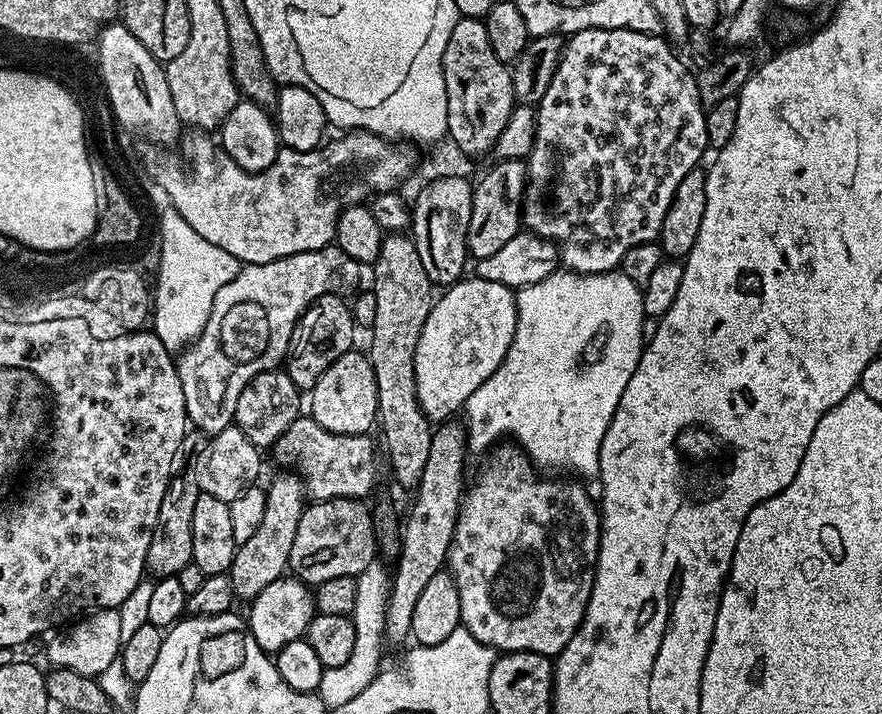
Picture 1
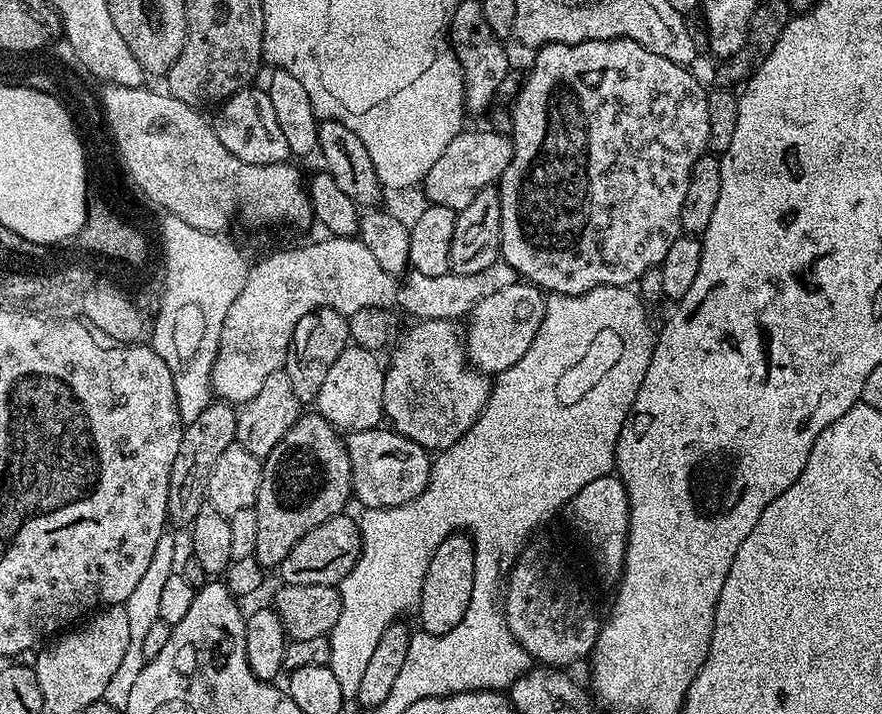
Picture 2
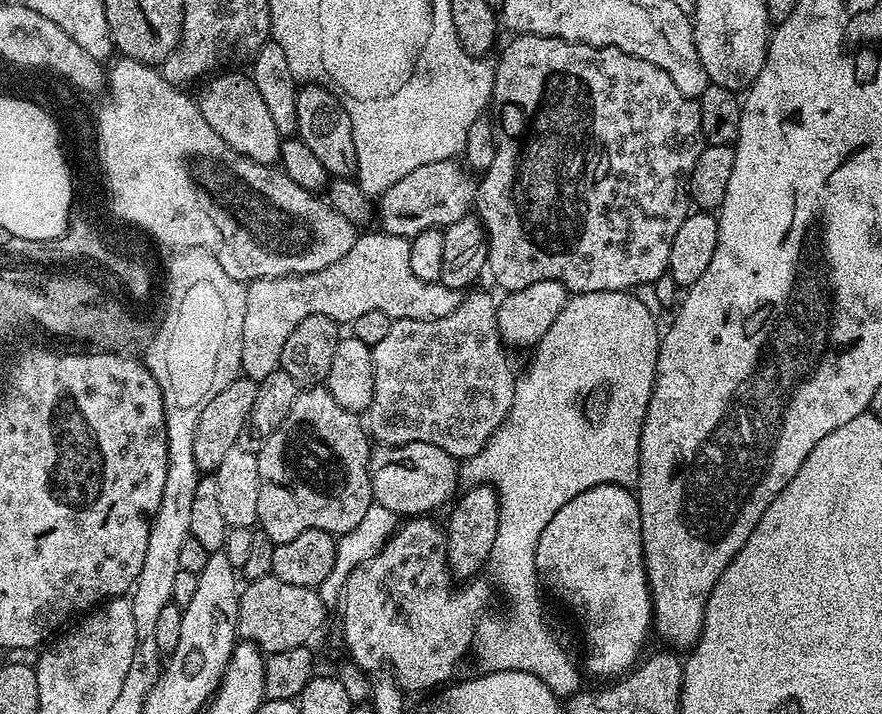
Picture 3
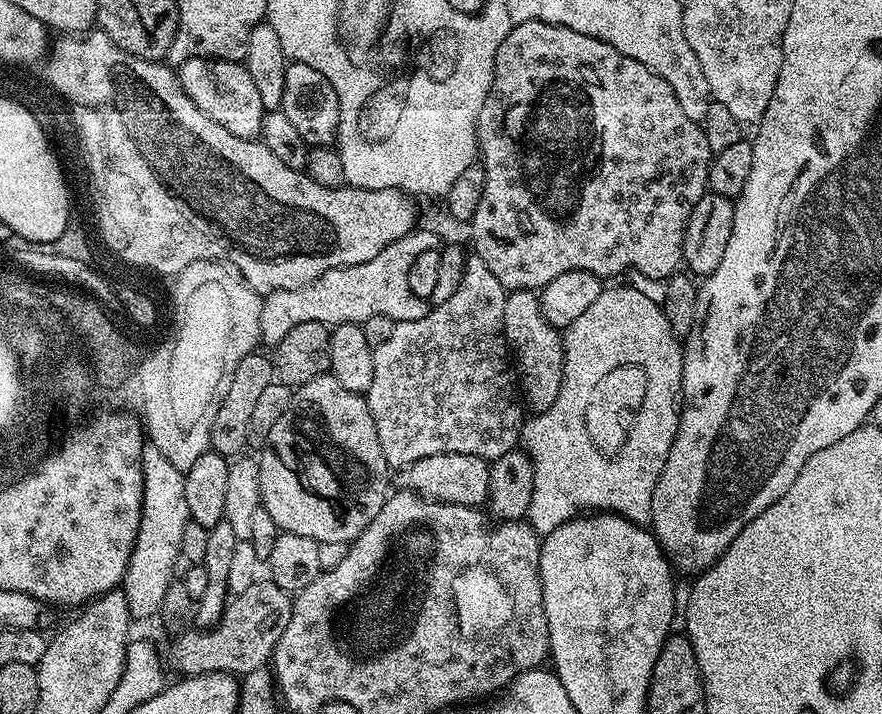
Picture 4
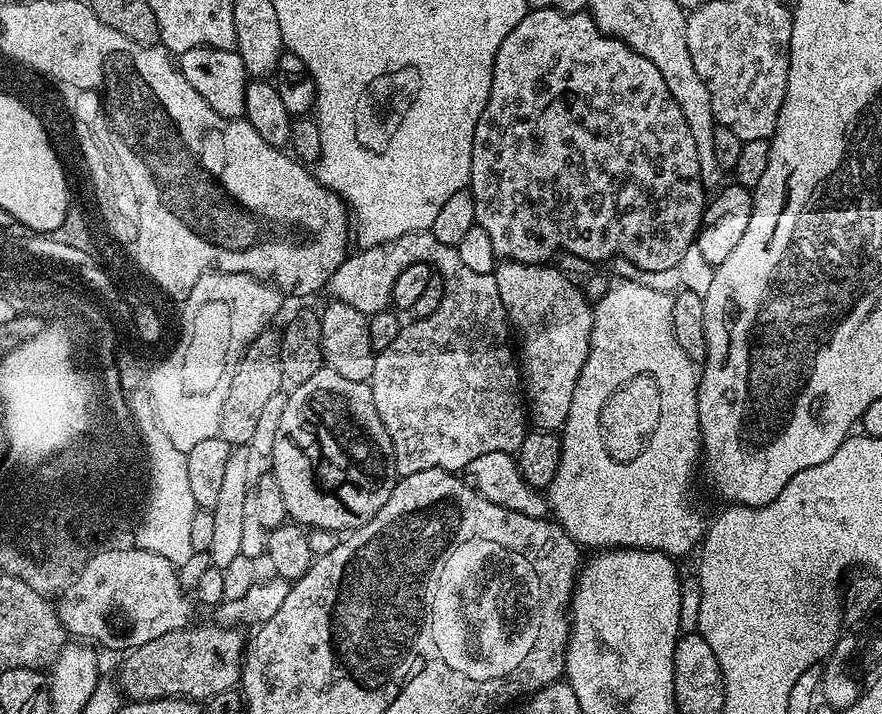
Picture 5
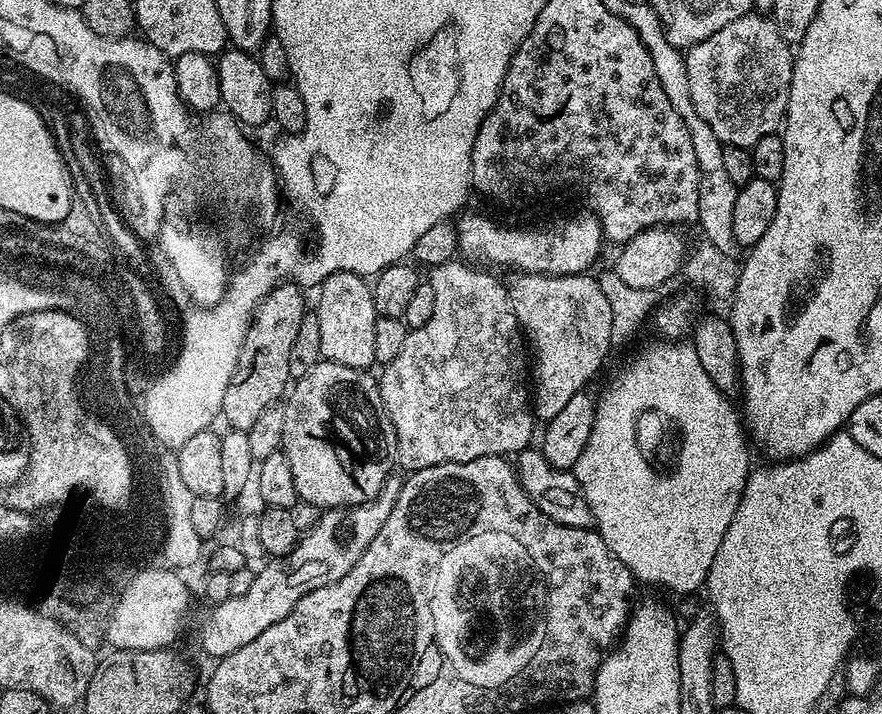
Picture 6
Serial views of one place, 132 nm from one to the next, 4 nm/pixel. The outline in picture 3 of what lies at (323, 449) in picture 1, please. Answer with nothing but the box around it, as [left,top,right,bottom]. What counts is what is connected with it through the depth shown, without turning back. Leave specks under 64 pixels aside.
[370,442,458,518]

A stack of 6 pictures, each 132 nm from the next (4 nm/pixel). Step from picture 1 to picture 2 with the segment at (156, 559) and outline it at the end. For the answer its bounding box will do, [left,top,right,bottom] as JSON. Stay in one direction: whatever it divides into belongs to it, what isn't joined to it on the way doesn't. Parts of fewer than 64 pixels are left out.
[168,402,237,529]

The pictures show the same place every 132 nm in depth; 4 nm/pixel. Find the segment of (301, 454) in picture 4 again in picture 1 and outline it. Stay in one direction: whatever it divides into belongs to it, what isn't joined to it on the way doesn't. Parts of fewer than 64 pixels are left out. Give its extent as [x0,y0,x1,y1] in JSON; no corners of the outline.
[226,470,306,602]

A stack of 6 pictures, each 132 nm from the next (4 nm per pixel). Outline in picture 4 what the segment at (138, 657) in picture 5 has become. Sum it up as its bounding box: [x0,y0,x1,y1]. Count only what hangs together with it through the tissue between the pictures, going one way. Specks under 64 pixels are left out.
[166,578,293,677]

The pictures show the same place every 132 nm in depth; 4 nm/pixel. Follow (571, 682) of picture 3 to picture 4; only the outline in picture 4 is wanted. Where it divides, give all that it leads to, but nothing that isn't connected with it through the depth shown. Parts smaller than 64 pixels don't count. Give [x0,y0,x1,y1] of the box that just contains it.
[519,287,684,534]

